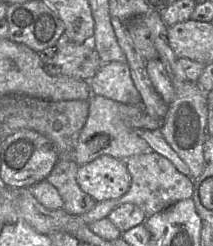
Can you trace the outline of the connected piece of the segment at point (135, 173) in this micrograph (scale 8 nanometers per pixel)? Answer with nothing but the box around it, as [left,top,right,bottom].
[114,151,193,219]

